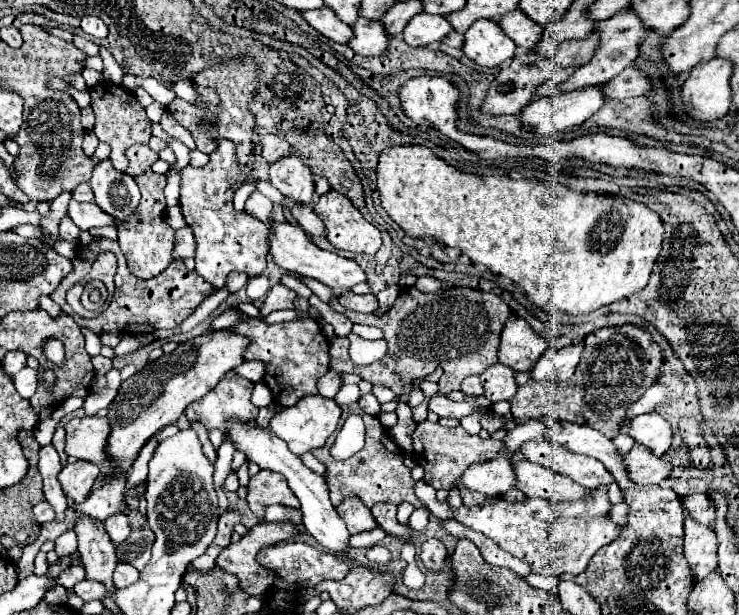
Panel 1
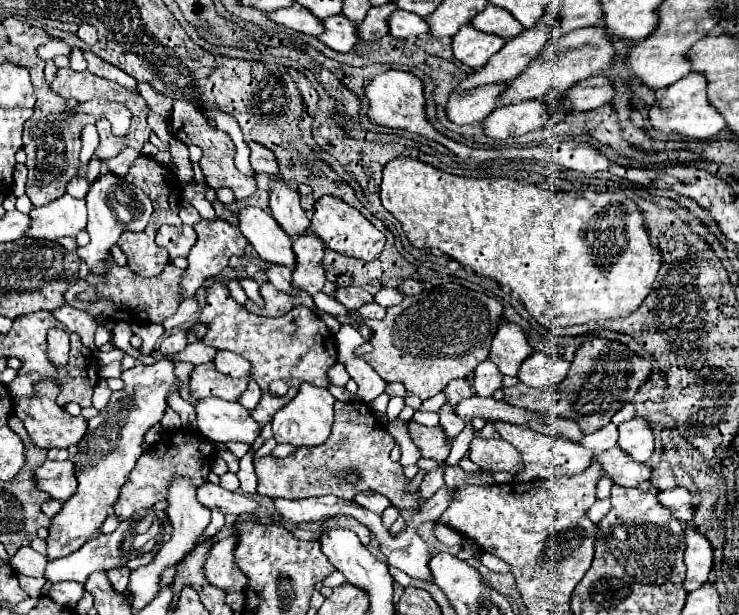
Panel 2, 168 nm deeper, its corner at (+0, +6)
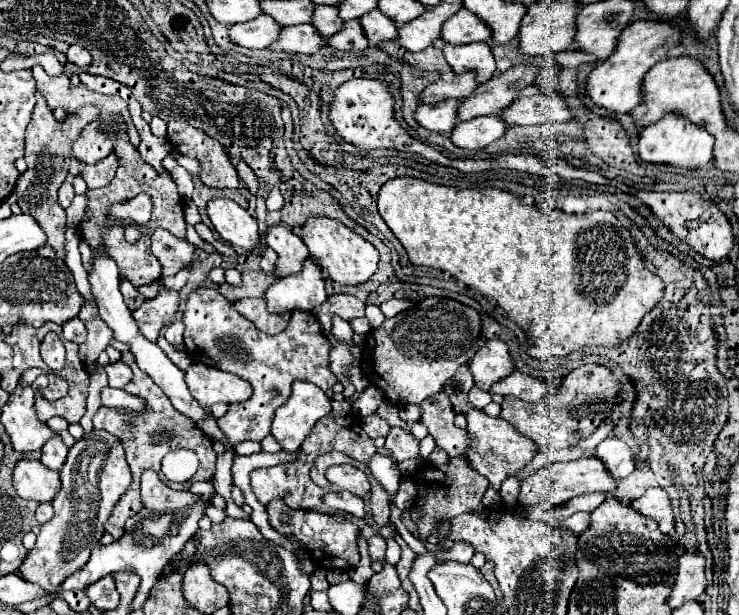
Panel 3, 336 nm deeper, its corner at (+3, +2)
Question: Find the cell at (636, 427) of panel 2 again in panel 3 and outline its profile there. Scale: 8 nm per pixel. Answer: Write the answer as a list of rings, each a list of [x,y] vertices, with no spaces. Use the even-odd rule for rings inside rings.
[[[610,436],[606,440],[602,440],[596,446],[596,458],[604,460],[604,464],[608,466],[608,472],[612,476],[616,476],[616,480],[626,478],[634,468],[636,468],[636,460],[634,460],[634,452],[630,450],[630,446],[618,438],[618,436]]]

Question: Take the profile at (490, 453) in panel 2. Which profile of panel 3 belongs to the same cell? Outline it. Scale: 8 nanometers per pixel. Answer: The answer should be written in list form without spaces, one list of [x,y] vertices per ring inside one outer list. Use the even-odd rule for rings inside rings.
[[[444,392],[434,394],[432,398],[426,398],[422,404],[422,424],[426,424],[428,434],[434,436],[436,446],[446,450],[450,458],[468,458],[472,440],[468,436],[468,430],[462,430],[454,424],[454,406],[450,402],[450,396]]]

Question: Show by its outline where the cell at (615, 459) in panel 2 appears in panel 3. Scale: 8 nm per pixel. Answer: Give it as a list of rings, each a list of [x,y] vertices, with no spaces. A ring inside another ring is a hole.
[[[580,458],[580,460],[572,460],[572,462],[558,462],[558,464],[550,464],[544,466],[540,470],[536,470],[534,474],[526,476],[520,488],[520,496],[518,502],[520,504],[540,504],[540,502],[552,502],[552,504],[562,504],[568,502],[574,496],[586,494],[586,492],[614,492],[618,488],[618,480],[612,478],[612,474],[608,474],[608,468],[604,466],[604,462],[600,458]]]

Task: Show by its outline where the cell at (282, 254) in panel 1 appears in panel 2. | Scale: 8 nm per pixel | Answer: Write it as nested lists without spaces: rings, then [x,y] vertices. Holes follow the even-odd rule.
[[[255,206],[243,208],[237,212],[237,226],[261,260],[289,268],[295,266],[293,240],[283,232],[271,214]]]

